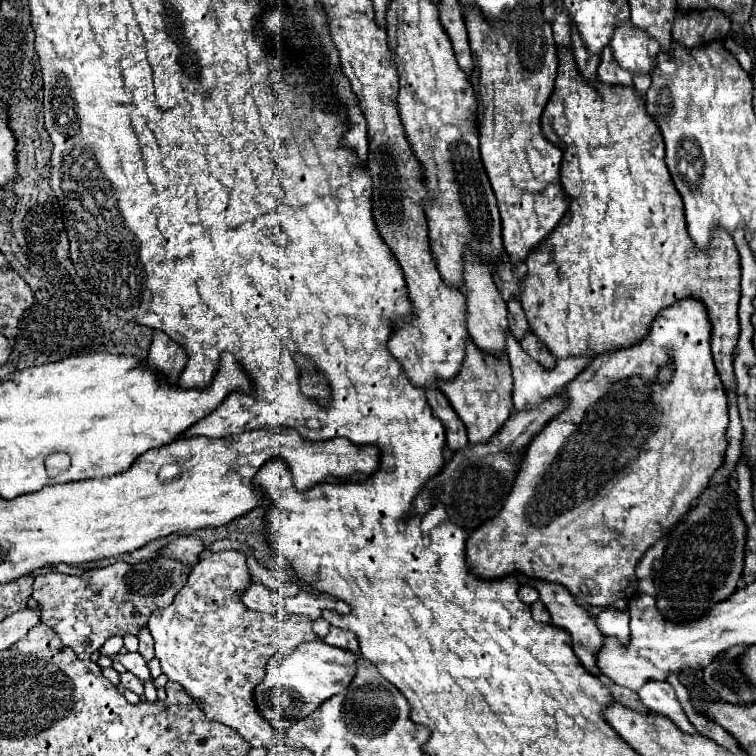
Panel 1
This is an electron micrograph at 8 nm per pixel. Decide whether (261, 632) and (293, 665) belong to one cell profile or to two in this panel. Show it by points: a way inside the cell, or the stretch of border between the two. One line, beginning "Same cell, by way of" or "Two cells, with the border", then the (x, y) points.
Two cells, with the border (275, 723), (261, 717), (254, 700), (254, 690), (265, 678), (268, 662), (274, 656), (289, 656), (301, 643), (318, 640)

